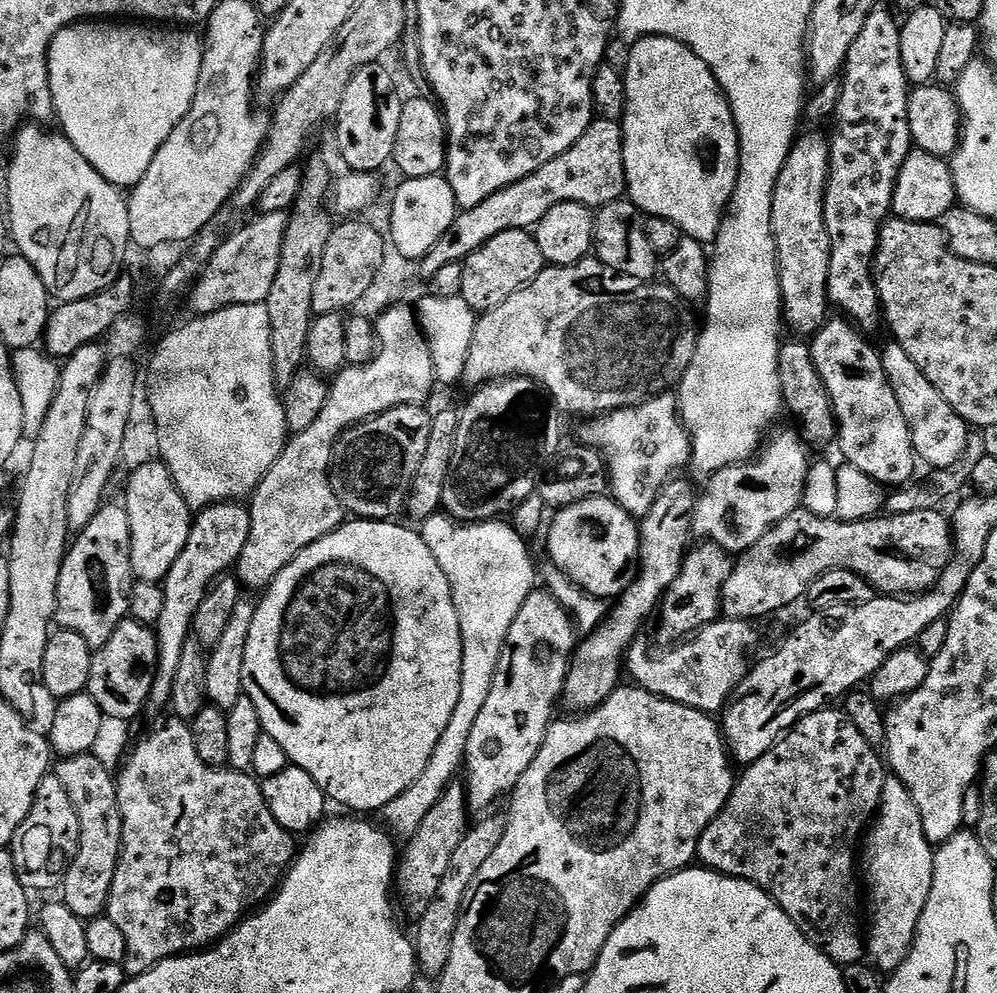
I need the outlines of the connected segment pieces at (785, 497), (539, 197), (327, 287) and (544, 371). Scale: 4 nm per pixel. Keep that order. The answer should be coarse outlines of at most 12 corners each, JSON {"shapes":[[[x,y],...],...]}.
{"shapes":[[[780,432],[711,473],[692,516],[729,554],[801,507],[809,445]],[[593,119],[566,154],[461,211],[430,278],[559,204],[625,199],[623,127]],[[337,223],[322,254],[313,313],[355,309],[377,277],[386,236]],[[545,267],[476,322],[465,385],[595,418],[679,385],[693,307]]]}

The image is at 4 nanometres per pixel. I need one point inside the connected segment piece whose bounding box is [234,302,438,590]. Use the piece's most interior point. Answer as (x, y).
(294, 506)

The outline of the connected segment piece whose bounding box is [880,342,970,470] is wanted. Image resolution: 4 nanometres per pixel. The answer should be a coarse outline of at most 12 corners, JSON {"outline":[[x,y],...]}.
{"outline":[[900,344],[880,352],[917,457],[966,454],[970,426]]}

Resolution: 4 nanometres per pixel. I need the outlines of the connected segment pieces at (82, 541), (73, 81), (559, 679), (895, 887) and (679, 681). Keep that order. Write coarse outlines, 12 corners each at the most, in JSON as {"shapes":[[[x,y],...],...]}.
{"shapes":[[[108,504],[71,541],[55,623],[106,646],[129,615],[128,509]],[[81,22],[48,51],[55,117],[116,188],[189,119],[192,30]],[[546,590],[510,626],[463,767],[469,809],[516,787],[578,632]],[[885,775],[862,844],[866,956],[910,954],[934,845],[910,790]],[[721,618],[655,652],[628,649],[633,685],[723,713],[760,644]]]}

